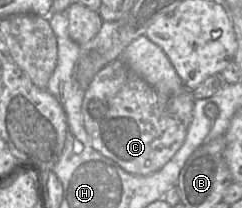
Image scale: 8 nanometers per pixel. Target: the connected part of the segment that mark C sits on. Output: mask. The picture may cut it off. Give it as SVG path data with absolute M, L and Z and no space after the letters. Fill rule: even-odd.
M118 58L94 76L85 91L82 115L85 130L95 150L116 162L124 171L146 176L160 170L181 148L192 120L194 103L192 91L185 88L177 95L163 95Z

